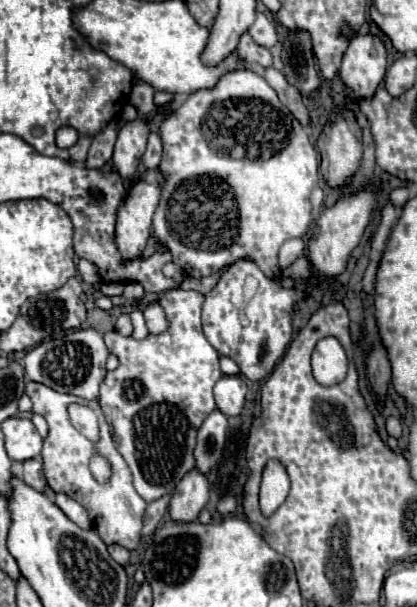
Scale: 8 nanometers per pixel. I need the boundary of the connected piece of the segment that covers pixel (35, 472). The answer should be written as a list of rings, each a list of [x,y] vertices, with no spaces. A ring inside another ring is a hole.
[[[30,459],[30,461],[24,461],[24,475],[22,479],[36,491],[44,491],[46,489],[46,477],[42,473],[42,463],[40,459]]]

